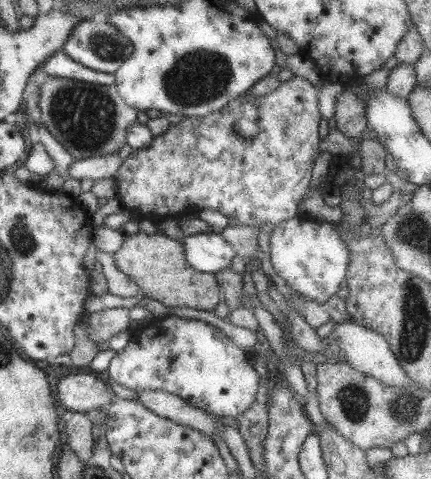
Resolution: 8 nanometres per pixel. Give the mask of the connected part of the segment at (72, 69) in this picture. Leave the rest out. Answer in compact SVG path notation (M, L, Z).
M62 49L48 56L40 67L40 71L44 71L48 76L61 79L73 79L99 85L114 83L113 74L89 69L73 61Z

